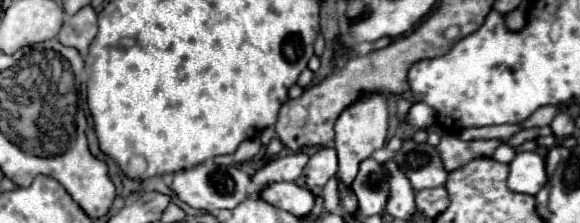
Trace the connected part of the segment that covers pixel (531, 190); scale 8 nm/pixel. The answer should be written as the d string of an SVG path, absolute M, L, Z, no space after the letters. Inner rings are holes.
M519 152L509 166L511 166L511 172L509 172L507 184L513 192L523 192L533 196L547 182L545 158L539 156L537 152Z

